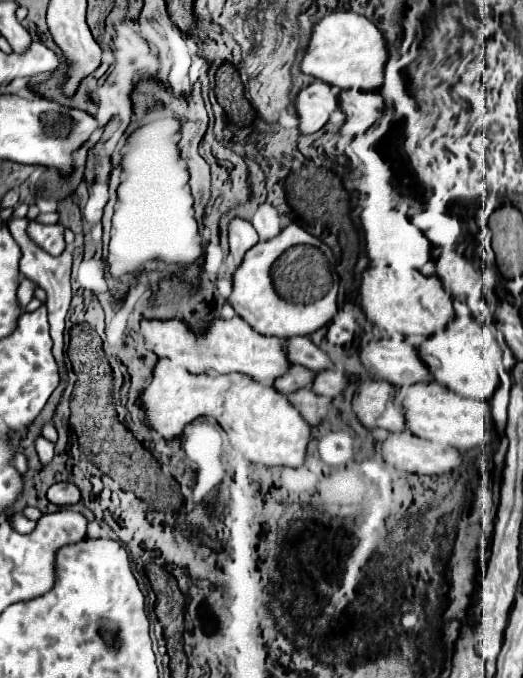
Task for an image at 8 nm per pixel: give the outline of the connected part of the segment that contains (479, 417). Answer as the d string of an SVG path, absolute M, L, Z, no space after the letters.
M415 383L415 385L397 387L395 399L403 407L409 431L421 439L451 445L461 451L491 441L493 419L491 419L491 409L485 401L465 399L439 383Z

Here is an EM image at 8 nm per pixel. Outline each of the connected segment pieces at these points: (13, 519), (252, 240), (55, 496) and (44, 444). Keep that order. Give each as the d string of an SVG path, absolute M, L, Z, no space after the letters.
M13 513L13 515L9 515L7 519L9 519L11 527L13 527L17 533L31 533L31 531L35 529L35 521L29 521L29 519L25 519L23 515L19 515L19 513Z
M233 217L229 221L229 253L233 255L237 265L241 263L245 251L249 247L253 247L257 241L259 241L257 231L253 229L253 225L249 221L239 219L239 217Z
M55 483L47 491L47 499L55 505L75 505L81 501L81 491L73 483Z
M39 435L35 439L35 449L39 453L39 459L43 465L47 465L51 459L53 459L53 443L49 439L45 439L43 435Z

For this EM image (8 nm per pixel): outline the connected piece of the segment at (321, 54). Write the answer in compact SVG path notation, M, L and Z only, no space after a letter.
M335 11L315 23L309 47L299 61L299 69L327 85L341 89L363 89L373 91L385 81L387 47L381 31L365 17L353 11Z

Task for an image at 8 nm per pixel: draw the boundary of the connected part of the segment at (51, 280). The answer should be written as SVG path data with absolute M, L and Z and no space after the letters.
M15 219L9 223L9 231L11 235L15 237L15 241L19 243L21 247L21 261L19 261L19 271L31 279L35 285L39 285L41 289L45 289L47 293L47 313L49 313L49 325L50 336L53 337L53 355L59 363L59 373L61 377L65 375L65 365L63 365L63 327L65 327L65 315L67 315L67 309L69 309L69 303L71 303L71 253L65 251L63 255L59 257L51 257L47 255L43 249L39 249L25 233L27 229L27 219Z

